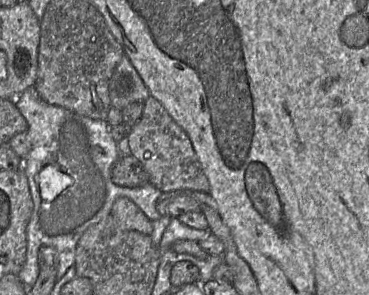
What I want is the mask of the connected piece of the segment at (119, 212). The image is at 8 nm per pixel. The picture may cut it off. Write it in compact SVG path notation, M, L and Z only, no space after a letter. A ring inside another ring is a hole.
M118 198L111 210L110 220L116 229L135 230L151 235L153 221L129 198Z

